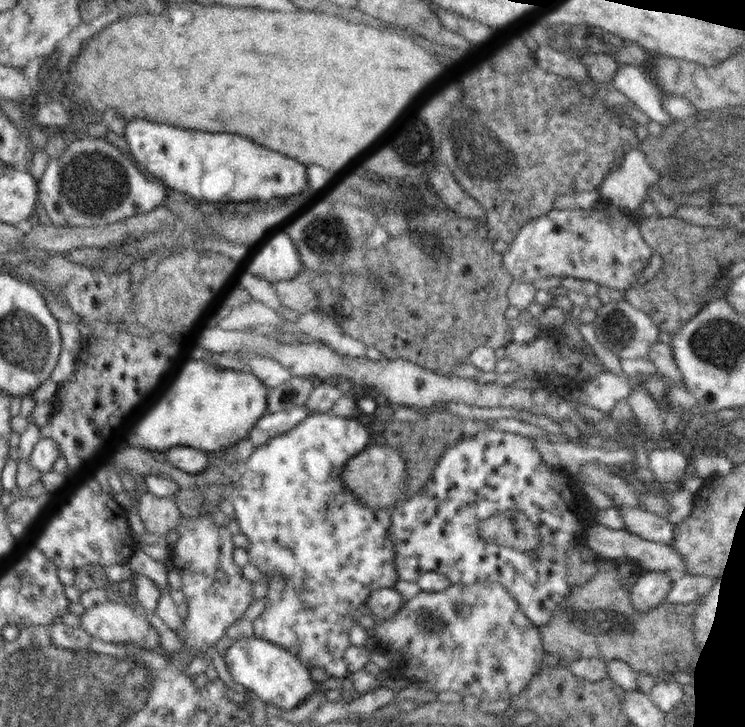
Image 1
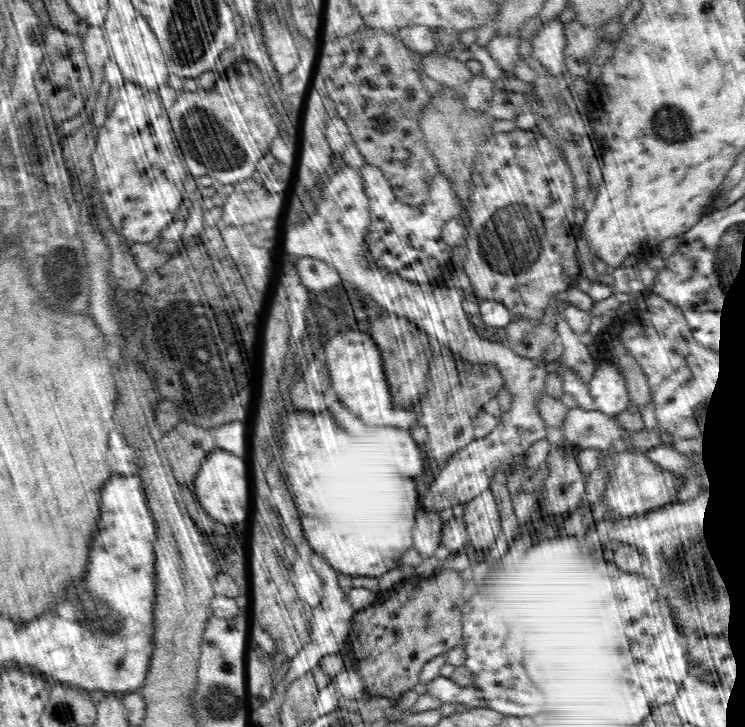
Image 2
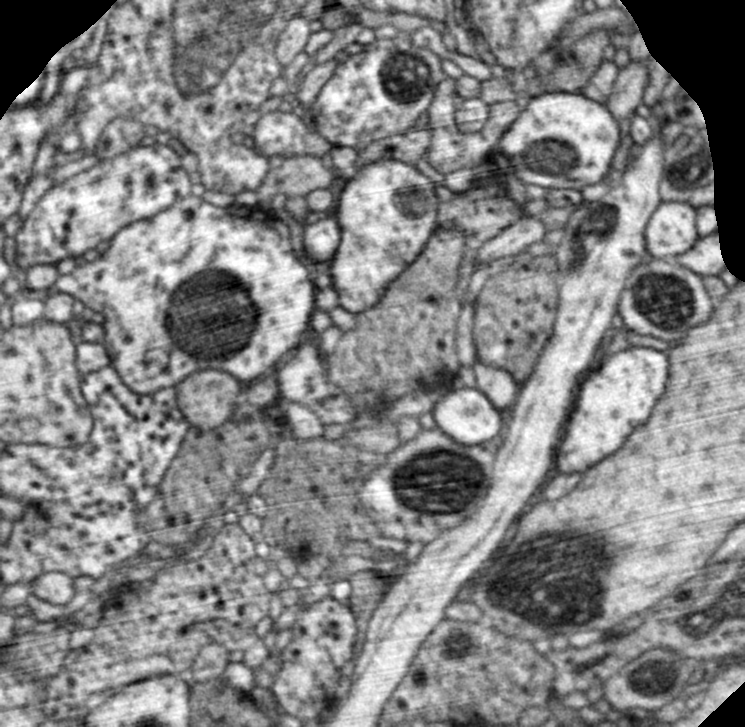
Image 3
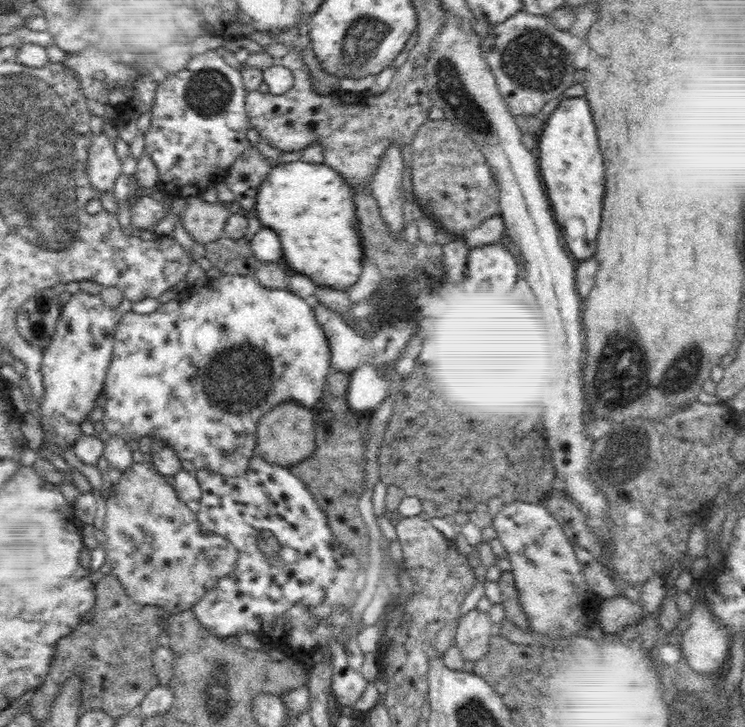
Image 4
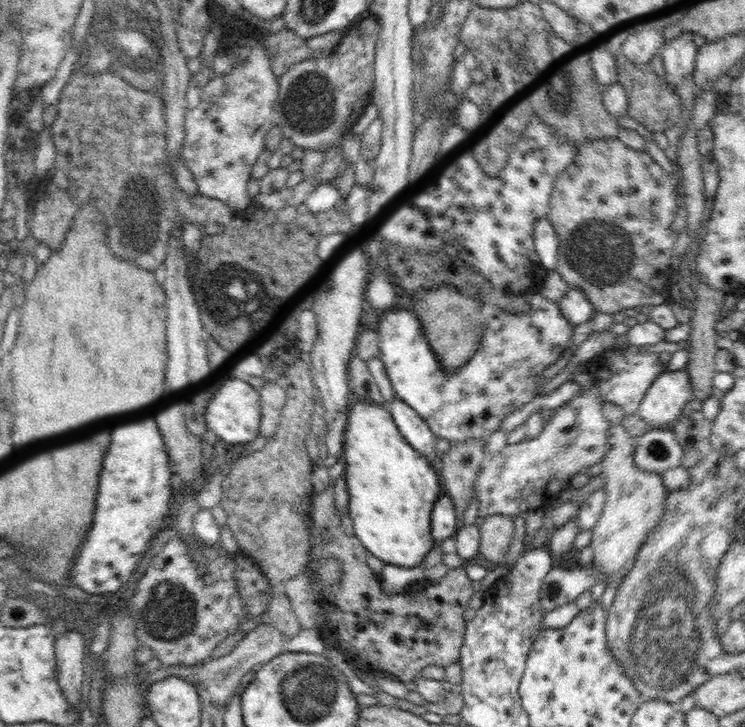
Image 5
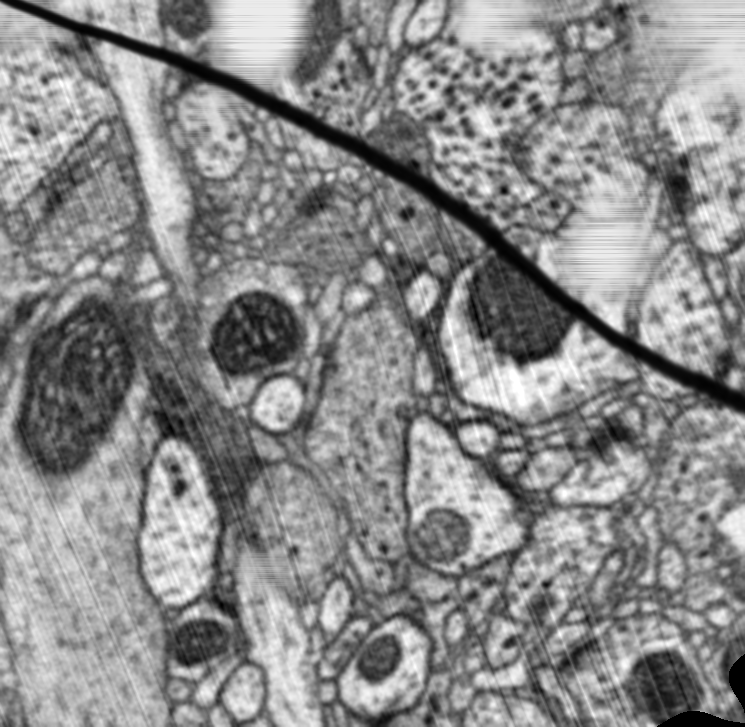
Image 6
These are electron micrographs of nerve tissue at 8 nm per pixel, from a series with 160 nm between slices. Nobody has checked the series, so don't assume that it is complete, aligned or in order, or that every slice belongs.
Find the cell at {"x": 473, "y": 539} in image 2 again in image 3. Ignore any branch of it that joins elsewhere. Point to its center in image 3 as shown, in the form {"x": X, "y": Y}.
{"x": 296, "y": 175}

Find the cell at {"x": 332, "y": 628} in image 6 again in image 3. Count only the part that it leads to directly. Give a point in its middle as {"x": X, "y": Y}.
{"x": 528, "y": 229}

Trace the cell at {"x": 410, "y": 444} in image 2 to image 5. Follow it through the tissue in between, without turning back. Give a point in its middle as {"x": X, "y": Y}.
{"x": 417, "y": 432}

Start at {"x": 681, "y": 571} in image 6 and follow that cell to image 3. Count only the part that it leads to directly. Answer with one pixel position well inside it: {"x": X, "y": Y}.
{"x": 292, "y": 40}

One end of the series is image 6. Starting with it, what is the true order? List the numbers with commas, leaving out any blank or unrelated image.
6, 3, 4, 1, 5, 2

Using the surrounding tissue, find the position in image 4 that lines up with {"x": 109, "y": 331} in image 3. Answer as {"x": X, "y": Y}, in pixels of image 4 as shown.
{"x": 172, "y": 462}

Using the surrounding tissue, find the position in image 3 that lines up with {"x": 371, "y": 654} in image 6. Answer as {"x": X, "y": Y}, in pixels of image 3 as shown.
{"x": 542, "y": 171}

